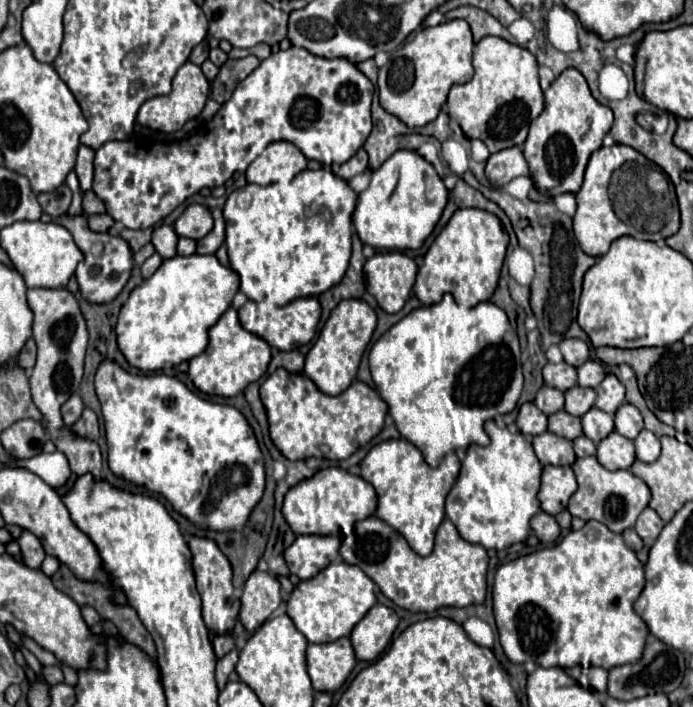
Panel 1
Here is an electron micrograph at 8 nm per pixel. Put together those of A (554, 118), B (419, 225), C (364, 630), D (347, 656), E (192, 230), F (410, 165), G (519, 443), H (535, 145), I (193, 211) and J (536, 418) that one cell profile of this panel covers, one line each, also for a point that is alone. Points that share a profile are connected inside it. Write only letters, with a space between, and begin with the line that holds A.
A H
B F
C
D
E I
G
J

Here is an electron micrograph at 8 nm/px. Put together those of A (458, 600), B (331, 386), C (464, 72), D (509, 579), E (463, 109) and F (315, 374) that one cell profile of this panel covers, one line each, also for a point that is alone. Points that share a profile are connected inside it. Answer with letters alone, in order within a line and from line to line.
A
B F
C
D
E

